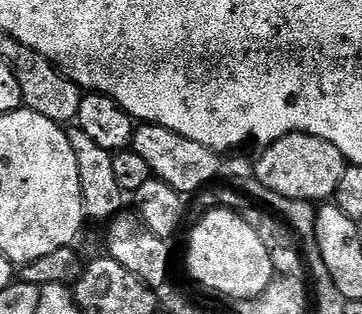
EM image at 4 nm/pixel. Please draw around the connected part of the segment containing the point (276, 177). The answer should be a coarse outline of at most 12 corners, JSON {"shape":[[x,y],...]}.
{"shape":[[286,135],[254,176],[286,199],[335,198],[346,164],[326,139]]}

